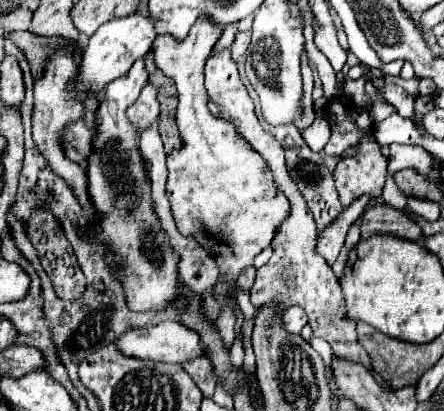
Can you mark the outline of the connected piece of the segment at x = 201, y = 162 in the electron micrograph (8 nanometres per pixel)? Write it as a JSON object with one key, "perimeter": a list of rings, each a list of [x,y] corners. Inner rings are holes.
{"perimeter":[[[200,18],[186,40],[176,42],[176,40],[166,40],[166,36],[158,36],[156,42],[152,44],[152,54],[154,54],[154,64],[176,82],[178,88],[178,112],[176,112],[176,124],[180,128],[180,138],[182,138],[182,148],[174,150],[166,164],[168,164],[168,198],[172,204],[172,212],[176,218],[176,224],[180,228],[182,234],[186,236],[194,236],[198,242],[202,242],[202,246],[214,256],[216,264],[220,266],[220,280],[216,284],[216,298],[222,306],[220,318],[216,322],[220,336],[224,338],[224,346],[232,348],[234,342],[234,312],[232,312],[232,304],[228,302],[228,282],[236,280],[240,270],[250,266],[254,262],[254,256],[258,252],[262,252],[266,246],[270,246],[274,232],[278,228],[278,224],[288,216],[288,200],[284,198],[284,194],[280,194],[276,190],[276,186],[272,184],[272,174],[266,166],[266,162],[260,158],[258,152],[254,152],[238,134],[236,130],[230,126],[230,122],[224,122],[222,118],[214,118],[208,108],[206,108],[206,88],[204,88],[204,64],[214,48],[214,44],[218,42],[222,30],[218,26],[212,26],[212,22],[208,18]]]}

